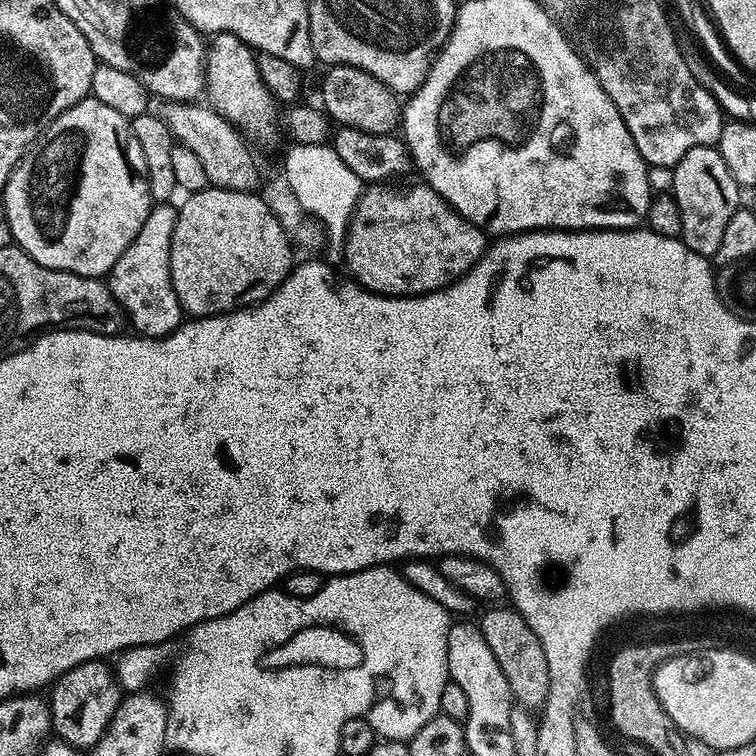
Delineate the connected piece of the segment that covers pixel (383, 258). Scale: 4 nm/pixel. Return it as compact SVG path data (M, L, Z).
M383 182L373 183L371 186L365 187L359 203L356 205L356 213L352 217L352 223L349 225L344 248L344 256L348 259L348 268L353 277L358 281L360 287L368 289L370 292L377 292L379 296L423 296L426 292L436 292L440 288L444 288L448 284L460 280L473 268L485 254L489 247L489 237L478 226L474 226L466 218L462 218L462 214L458 214L450 205L439 196L439 194L429 188L423 182L416 182L413 188L395 188L395 183Z

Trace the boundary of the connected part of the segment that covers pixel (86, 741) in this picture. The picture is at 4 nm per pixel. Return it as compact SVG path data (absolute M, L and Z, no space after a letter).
M103 659L74 666L51 685L52 727L55 735L71 748L90 750L102 738L122 699L122 689L114 672Z

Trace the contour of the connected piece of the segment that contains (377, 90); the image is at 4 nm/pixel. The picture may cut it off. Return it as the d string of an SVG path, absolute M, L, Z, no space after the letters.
M333 64L325 72L328 73L320 84L320 96L324 99L322 108L337 125L354 127L376 135L397 131L402 120L401 97L391 92L382 82L378 82L374 74L366 74L366 70L349 64Z

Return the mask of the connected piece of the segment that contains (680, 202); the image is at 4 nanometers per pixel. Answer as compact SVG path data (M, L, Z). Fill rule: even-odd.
M719 147L695 148L690 150L672 169L674 186L671 197L676 201L682 216L682 232L679 239L684 241L694 254L715 257L718 245L722 242L726 225L730 218L742 206L742 189L734 182L730 170L726 170L726 162L722 162Z

